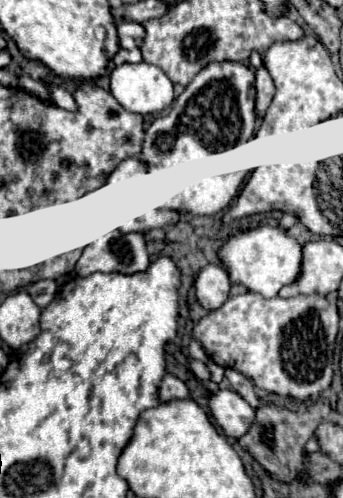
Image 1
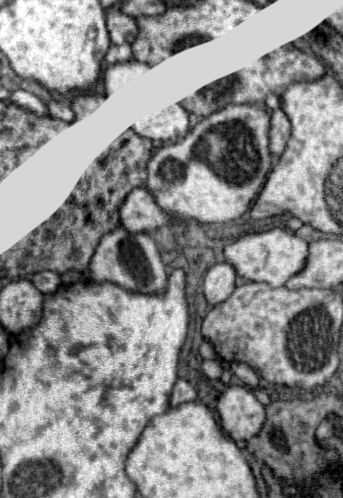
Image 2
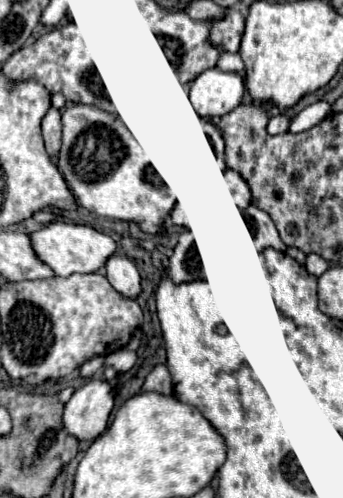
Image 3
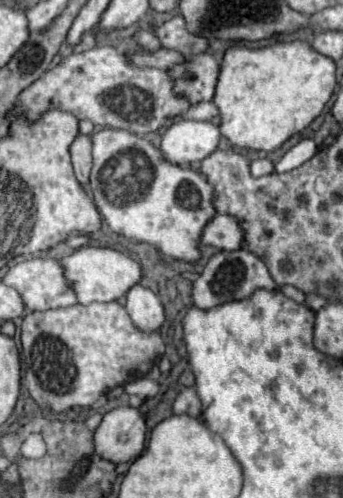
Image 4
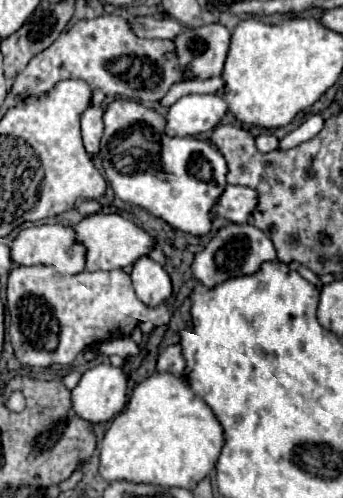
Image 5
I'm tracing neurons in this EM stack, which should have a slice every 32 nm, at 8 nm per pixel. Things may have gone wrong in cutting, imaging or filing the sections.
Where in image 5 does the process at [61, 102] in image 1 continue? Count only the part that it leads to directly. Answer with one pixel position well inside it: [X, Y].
[266, 142]

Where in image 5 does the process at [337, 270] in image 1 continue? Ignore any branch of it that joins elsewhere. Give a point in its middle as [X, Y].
[53, 251]

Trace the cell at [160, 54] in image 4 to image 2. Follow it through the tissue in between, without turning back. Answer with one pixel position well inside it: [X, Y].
[145, 5]

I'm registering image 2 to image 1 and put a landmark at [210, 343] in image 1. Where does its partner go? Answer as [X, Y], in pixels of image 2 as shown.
[218, 335]

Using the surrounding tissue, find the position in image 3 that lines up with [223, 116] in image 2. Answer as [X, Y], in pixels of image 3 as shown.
[102, 116]

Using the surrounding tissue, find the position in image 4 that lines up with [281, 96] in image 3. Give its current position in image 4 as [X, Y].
[265, 136]

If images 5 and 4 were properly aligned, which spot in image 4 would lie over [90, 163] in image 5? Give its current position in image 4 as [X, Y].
[82, 196]

